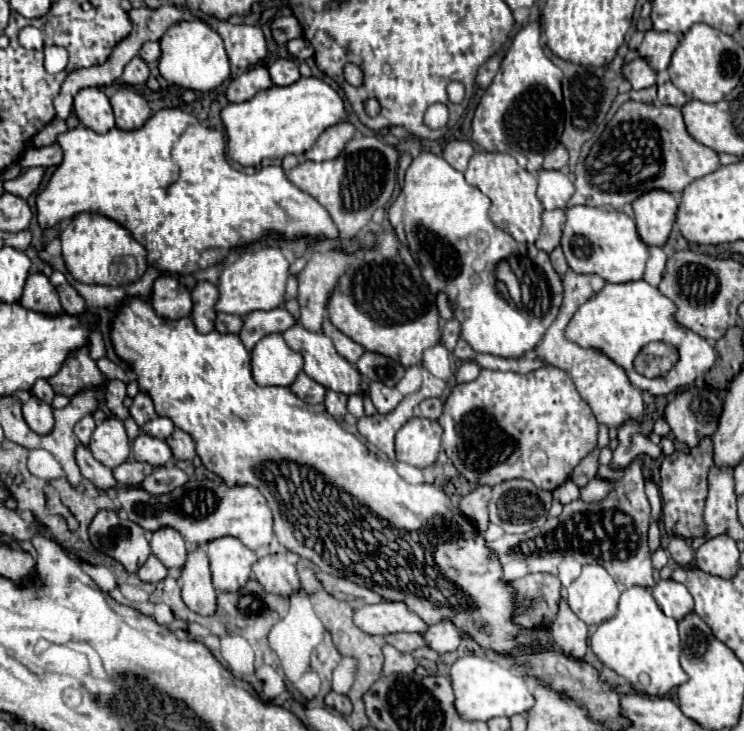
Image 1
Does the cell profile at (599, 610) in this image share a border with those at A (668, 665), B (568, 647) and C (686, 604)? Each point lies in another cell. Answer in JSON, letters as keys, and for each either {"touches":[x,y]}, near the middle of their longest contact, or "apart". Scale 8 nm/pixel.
{"A":{"touches":[615,608]},"B":{"touches":[573,610]},"C":"apart"}

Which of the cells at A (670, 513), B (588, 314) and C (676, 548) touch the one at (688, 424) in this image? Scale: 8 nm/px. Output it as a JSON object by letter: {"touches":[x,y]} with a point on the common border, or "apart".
{"A":{"touches":[700,441]},"B":{"touches":[684,389]},"C":"apart"}

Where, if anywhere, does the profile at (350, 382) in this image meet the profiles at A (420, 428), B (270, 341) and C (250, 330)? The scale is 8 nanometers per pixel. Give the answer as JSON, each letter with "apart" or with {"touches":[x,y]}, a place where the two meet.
{"A":"apart","B":{"touches":[294,350]},"C":{"touches":[290,327]}}

